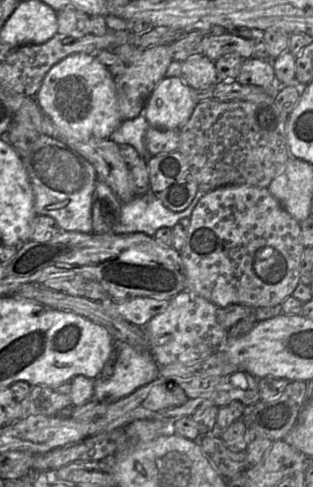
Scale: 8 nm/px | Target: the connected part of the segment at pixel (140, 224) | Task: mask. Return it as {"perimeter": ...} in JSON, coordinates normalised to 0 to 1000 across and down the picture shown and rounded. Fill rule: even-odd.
{"perimeter":[[[476,372],[476,392],[450,402],[431,402],[422,411],[387,421],[383,448],[361,468],[358,476],[371,480],[406,480],[406,478],[460,478],[476,485],[492,485],[498,474],[518,466],[553,468],[562,458],[585,450],[610,444],[620,427],[626,425],[633,413],[658,398],[655,392],[636,390],[626,396],[610,419],[585,433],[556,435],[534,425],[479,392],[479,372]]]}

